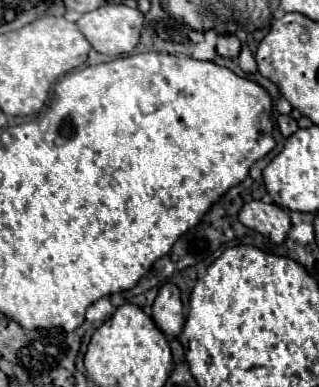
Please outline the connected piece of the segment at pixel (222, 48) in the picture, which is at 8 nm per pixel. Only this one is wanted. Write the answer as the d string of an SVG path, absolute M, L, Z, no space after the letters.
M224 34L224 36L218 36L218 44L216 44L216 50L220 56L224 58L236 58L238 52L240 52L240 40L232 34Z

